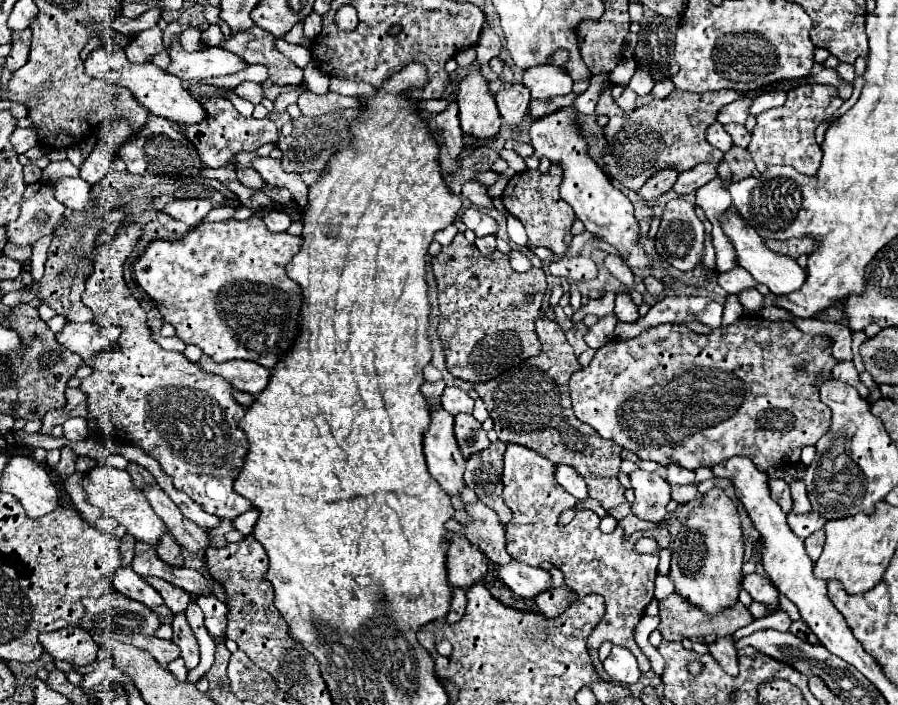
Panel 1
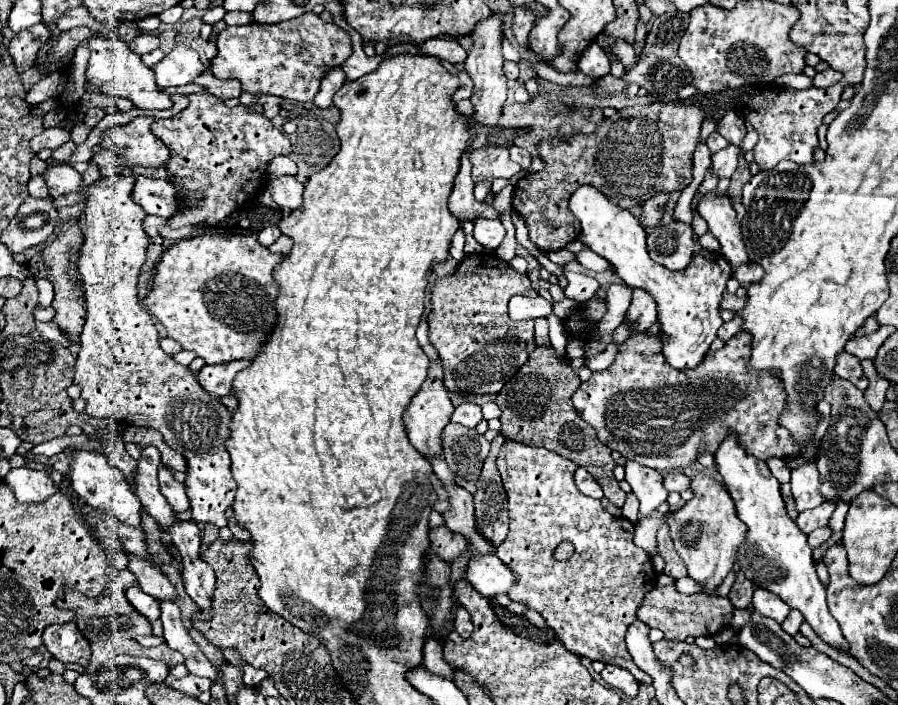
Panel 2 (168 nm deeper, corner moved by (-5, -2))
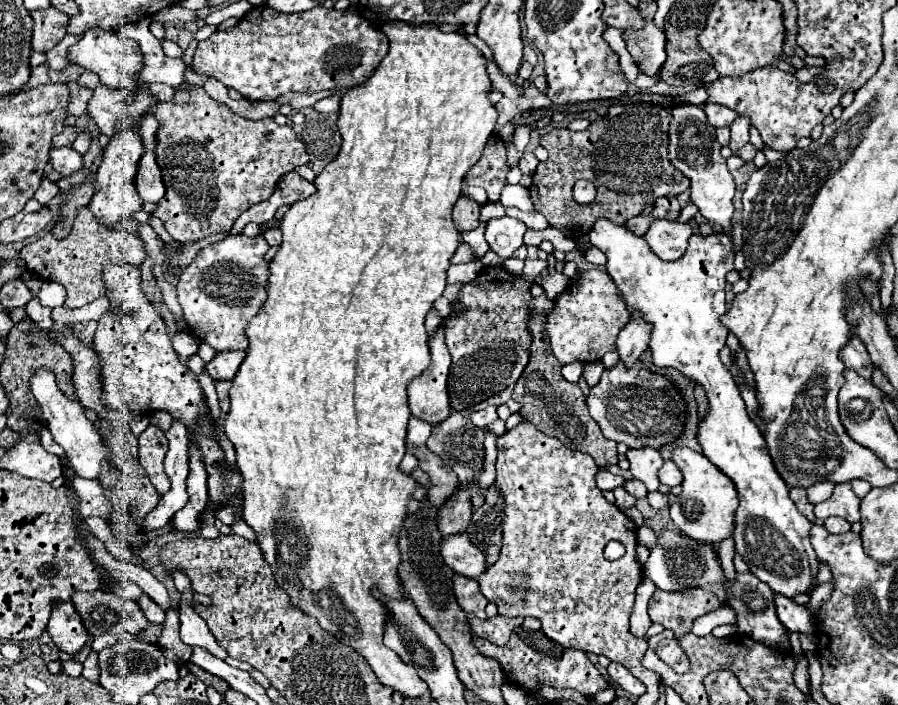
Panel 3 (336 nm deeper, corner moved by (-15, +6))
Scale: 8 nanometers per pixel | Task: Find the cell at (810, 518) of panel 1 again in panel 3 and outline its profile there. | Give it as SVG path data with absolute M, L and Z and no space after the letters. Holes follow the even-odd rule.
M850 483L834 485L834 493L826 501L814 505L814 515L818 519L828 519L836 515L850 523L856 523L860 521L860 497L856 497Z

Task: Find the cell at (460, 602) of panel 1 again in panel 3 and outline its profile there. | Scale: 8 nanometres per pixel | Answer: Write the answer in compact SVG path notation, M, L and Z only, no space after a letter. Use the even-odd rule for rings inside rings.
M468 615L468 621L476 637L488 639L494 645L506 645L510 635L522 625L522 619L504 619L500 615L494 619L478 619L476 615Z

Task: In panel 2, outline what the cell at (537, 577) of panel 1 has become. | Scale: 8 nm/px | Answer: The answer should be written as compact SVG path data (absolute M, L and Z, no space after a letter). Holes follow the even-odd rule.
M476 555L468 563L466 581L470 581L484 597L494 597L500 593L506 595L512 585L518 583L518 575L496 555Z

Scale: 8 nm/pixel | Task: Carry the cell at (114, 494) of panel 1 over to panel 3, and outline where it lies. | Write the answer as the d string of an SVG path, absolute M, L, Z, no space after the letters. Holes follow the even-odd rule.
M46 367L38 369L32 375L30 389L32 389L32 395L36 397L36 401L42 409L42 415L46 419L46 425L48 425L54 441L60 447L64 447L66 459L68 459L70 467L74 469L74 473L80 477L86 477L86 479L98 479L102 465L104 463L112 465L112 455L108 455L108 447L102 445L102 437L100 437L98 429L94 427L94 423L86 419L84 407L80 407L80 403L76 403L74 399L70 399L62 393L62 389L56 383L54 373Z

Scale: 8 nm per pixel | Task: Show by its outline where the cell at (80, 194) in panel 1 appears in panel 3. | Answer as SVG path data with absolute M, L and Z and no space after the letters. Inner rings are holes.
M58 147L50 149L50 163L62 177L74 175L82 169L82 155L76 153L72 147Z

